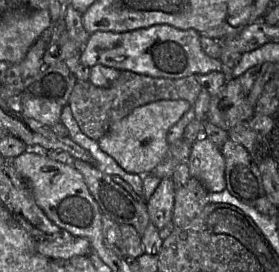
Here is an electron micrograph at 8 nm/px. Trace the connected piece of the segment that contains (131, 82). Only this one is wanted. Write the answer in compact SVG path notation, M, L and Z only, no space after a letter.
M121 71L119 77L108 87L96 87L89 81L78 81L69 97L68 106L81 131L97 142L111 125L129 115L137 107L160 100L186 100L191 105L194 104L202 90L195 76L168 79Z

